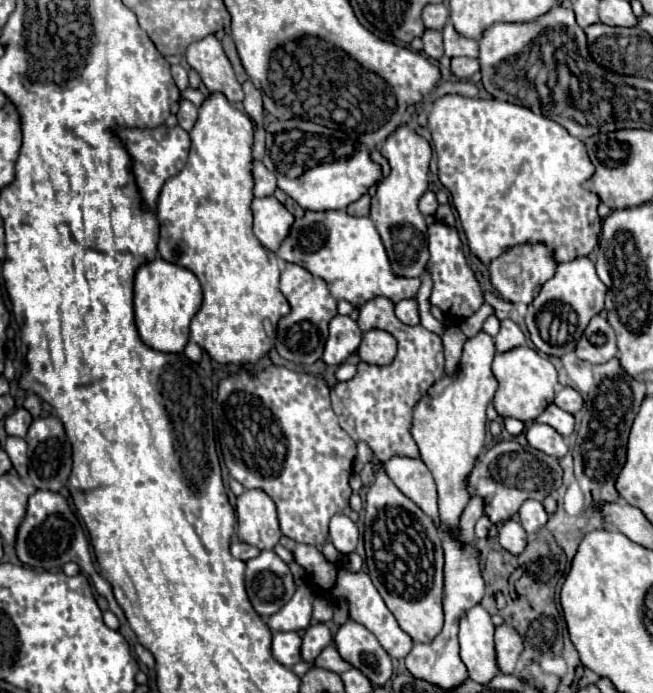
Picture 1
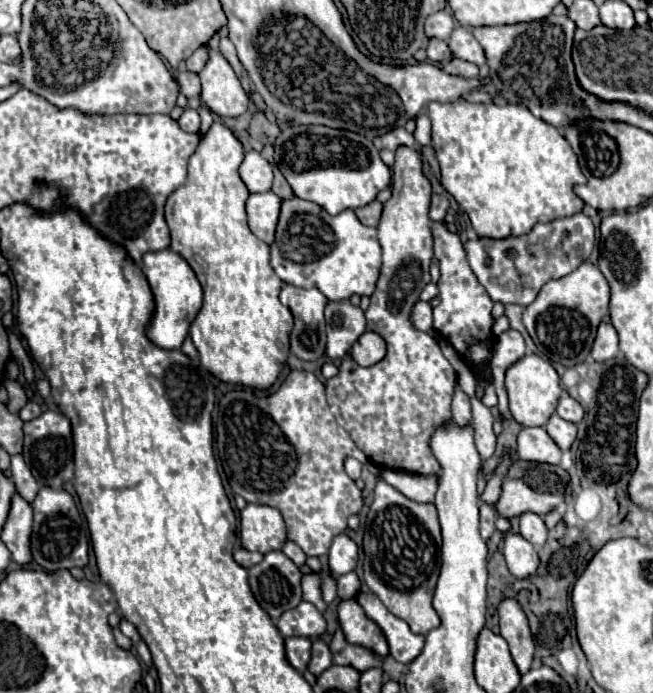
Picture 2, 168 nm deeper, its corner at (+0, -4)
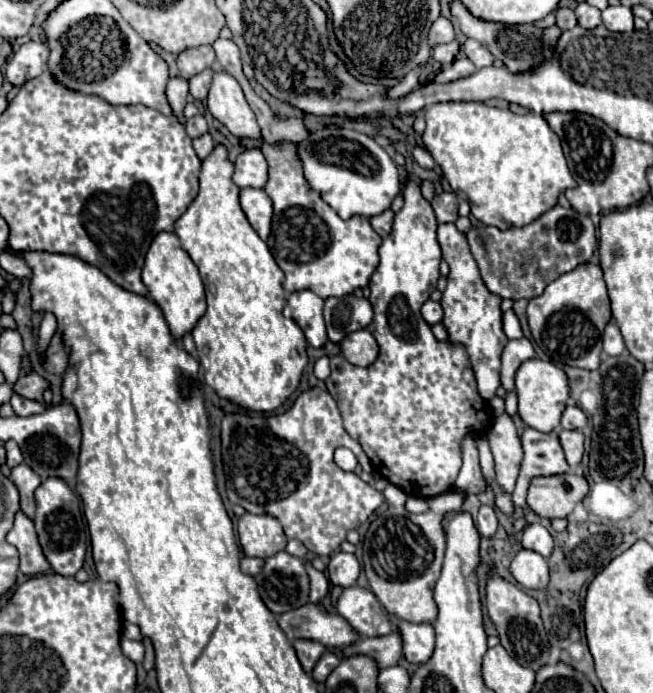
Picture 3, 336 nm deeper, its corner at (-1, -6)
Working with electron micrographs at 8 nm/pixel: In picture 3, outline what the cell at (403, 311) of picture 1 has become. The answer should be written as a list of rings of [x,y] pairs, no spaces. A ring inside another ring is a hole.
[[[429,299],[429,301],[423,305],[421,315],[423,315],[423,319],[425,319],[429,325],[435,325],[435,323],[439,323],[439,321],[443,319],[443,307],[441,307],[441,303]]]

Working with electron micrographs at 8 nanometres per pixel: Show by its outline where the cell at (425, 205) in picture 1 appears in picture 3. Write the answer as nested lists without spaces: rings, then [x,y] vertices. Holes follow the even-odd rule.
[[[441,193],[441,195],[435,195],[433,201],[431,201],[431,207],[433,207],[433,211],[435,211],[437,223],[457,221],[457,217],[459,217],[459,213],[457,213],[459,197],[457,197],[455,193]]]

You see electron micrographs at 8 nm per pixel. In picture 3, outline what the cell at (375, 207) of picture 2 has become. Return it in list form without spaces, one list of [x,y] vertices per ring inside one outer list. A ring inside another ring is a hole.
[[[389,209],[389,211],[385,211],[385,213],[381,213],[381,215],[377,215],[377,217],[371,217],[369,221],[371,221],[371,225],[373,225],[373,229],[381,235],[381,237],[387,237],[389,233],[391,233],[391,225],[393,225],[393,217],[395,217],[395,213]]]

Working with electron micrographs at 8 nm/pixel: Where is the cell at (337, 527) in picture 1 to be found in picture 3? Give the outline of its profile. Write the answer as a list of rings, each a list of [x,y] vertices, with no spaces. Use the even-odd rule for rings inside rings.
[[[337,551],[337,553],[331,555],[331,561],[329,561],[327,571],[329,571],[331,585],[351,587],[351,585],[355,585],[361,567],[359,567],[359,561],[355,559],[355,555]]]

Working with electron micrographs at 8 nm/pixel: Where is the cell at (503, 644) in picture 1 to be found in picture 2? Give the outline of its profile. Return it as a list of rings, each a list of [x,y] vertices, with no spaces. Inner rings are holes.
[[[504,599],[498,607],[498,615],[500,615],[500,635],[506,639],[510,647],[512,661],[524,675],[526,671],[530,671],[534,659],[534,639],[528,627],[528,619],[514,599]]]

